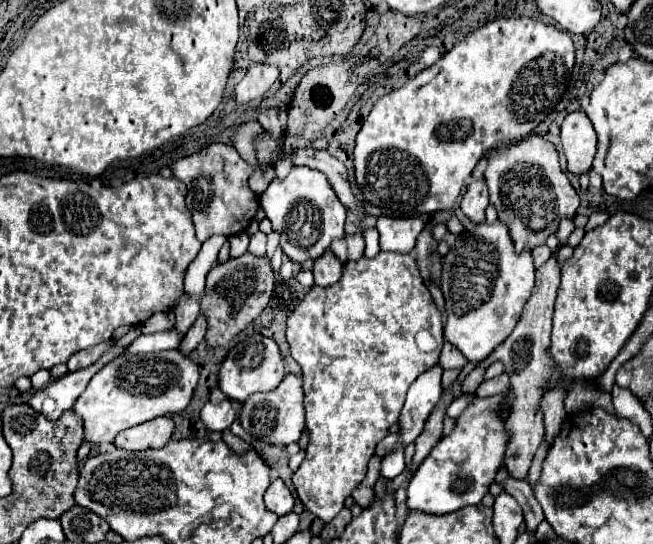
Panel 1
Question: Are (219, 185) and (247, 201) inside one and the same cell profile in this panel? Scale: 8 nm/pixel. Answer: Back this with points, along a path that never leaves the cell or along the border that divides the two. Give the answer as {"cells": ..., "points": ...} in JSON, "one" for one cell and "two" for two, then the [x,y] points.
{"cells":"one","points":[[234,192]]}

